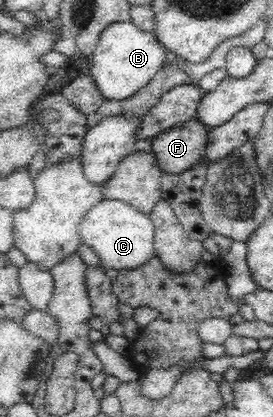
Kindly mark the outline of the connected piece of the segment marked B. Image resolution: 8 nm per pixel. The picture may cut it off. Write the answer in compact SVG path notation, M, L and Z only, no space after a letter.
M118 21L109 24L100 35L90 58L90 75L94 77L96 87L105 100L124 100L150 83L152 77L164 64L165 48L160 44L154 31L144 32L132 21Z

